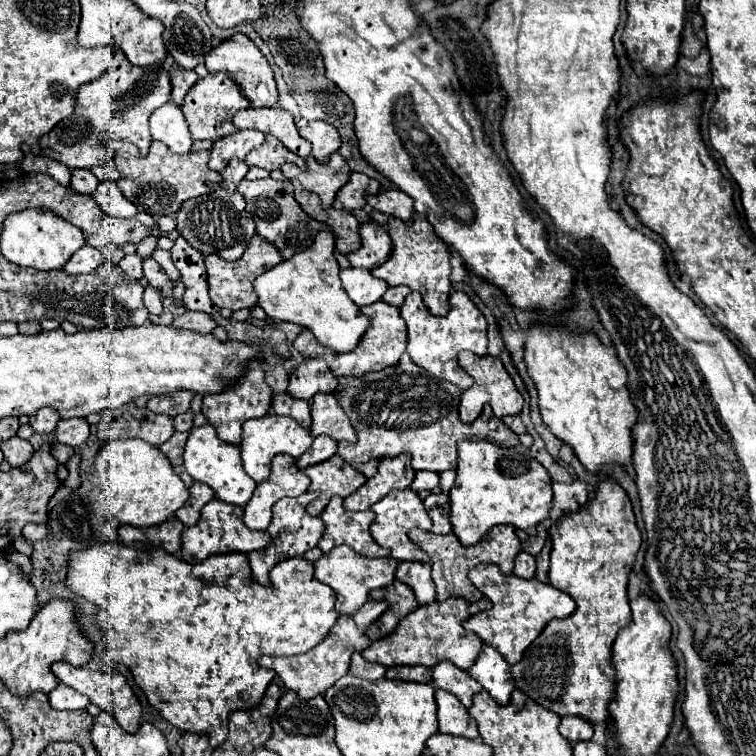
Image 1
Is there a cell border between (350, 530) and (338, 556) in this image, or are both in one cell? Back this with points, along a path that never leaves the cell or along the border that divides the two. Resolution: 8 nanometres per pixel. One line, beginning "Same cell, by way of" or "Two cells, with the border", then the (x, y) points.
Two cells, with the border (324, 554), (331, 551), (337, 545), (349, 545), (349, 547), (352, 547), (357, 553), (365, 557), (380, 558), (389, 556)

